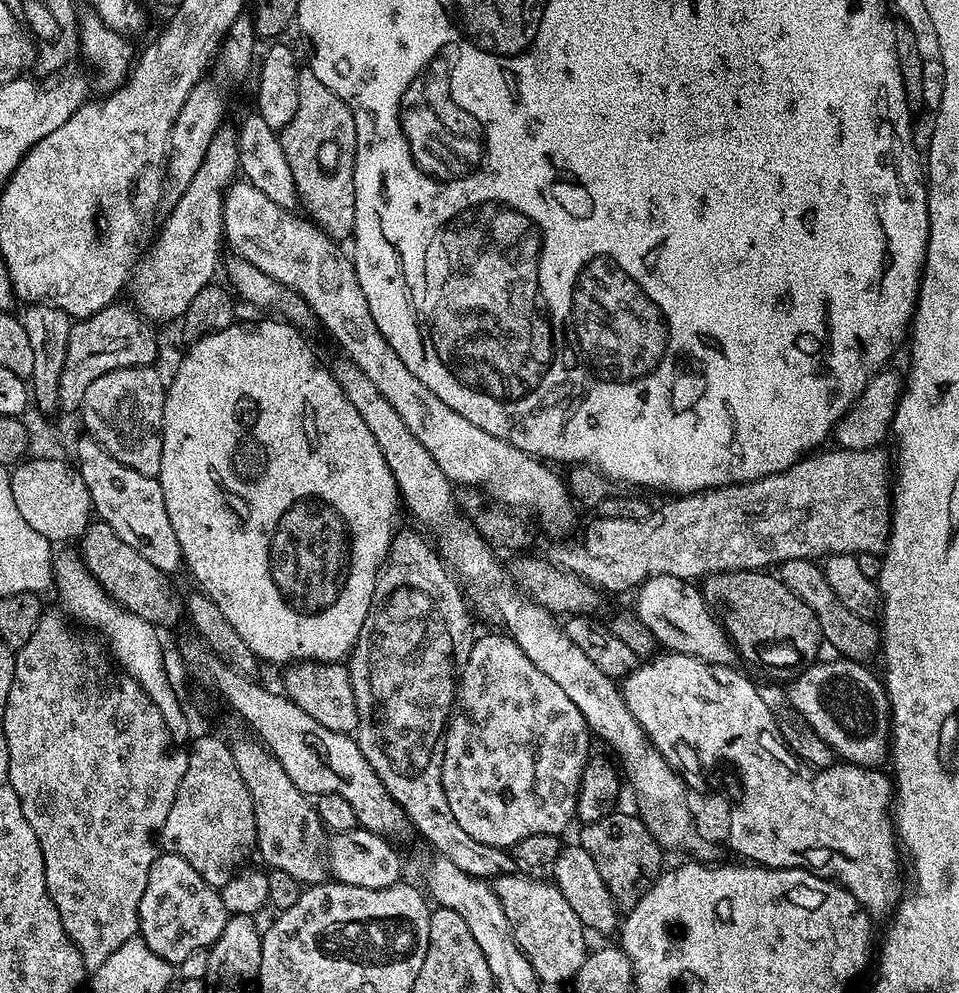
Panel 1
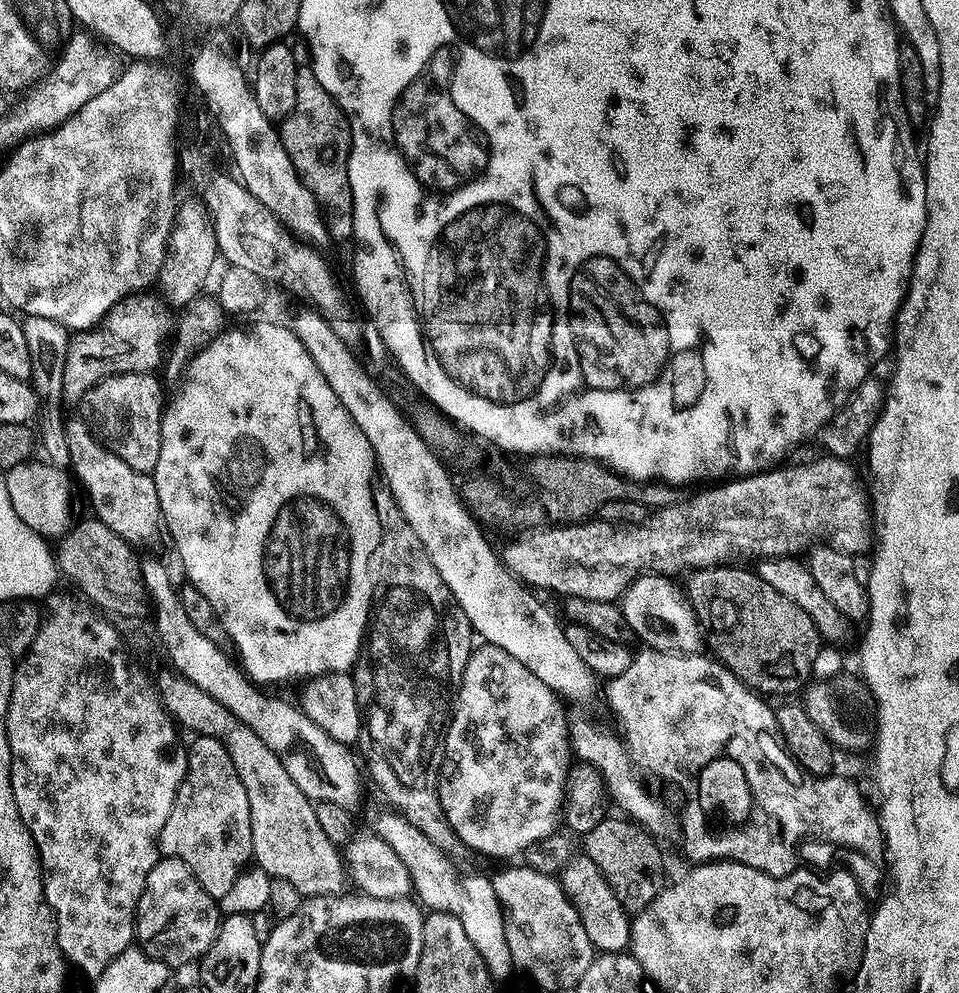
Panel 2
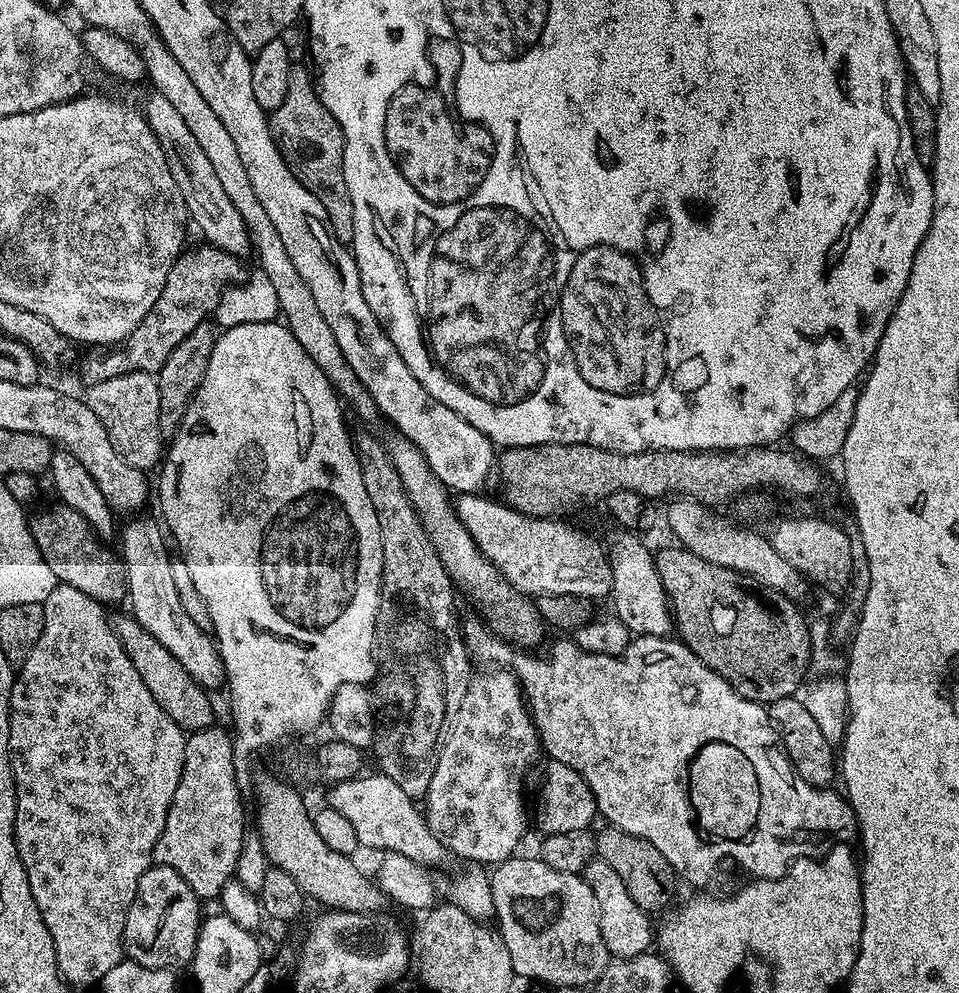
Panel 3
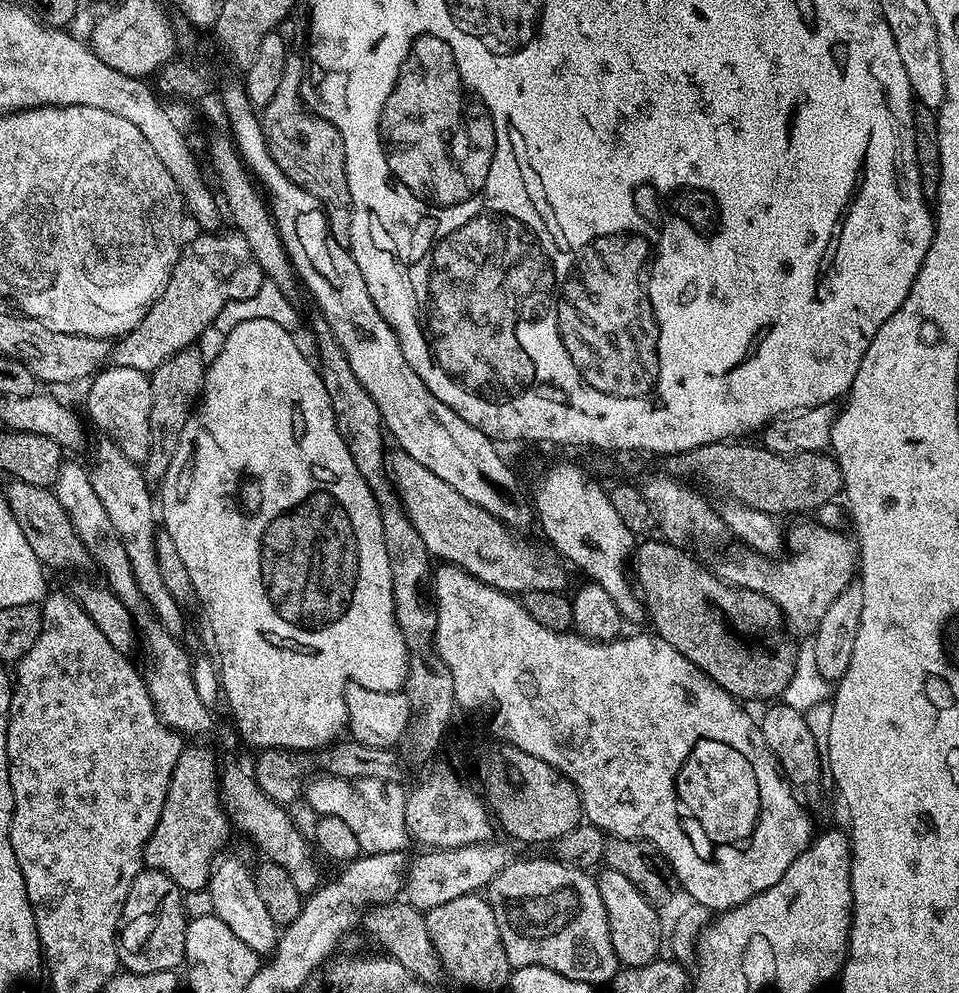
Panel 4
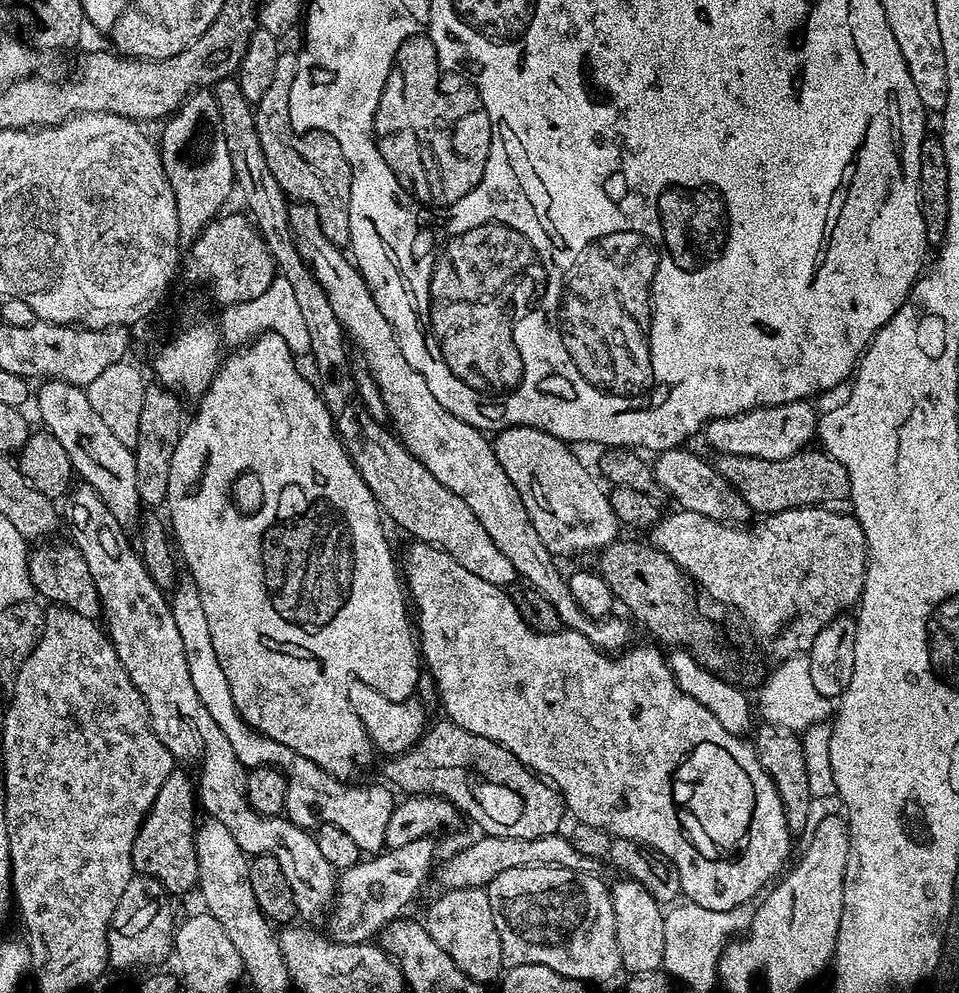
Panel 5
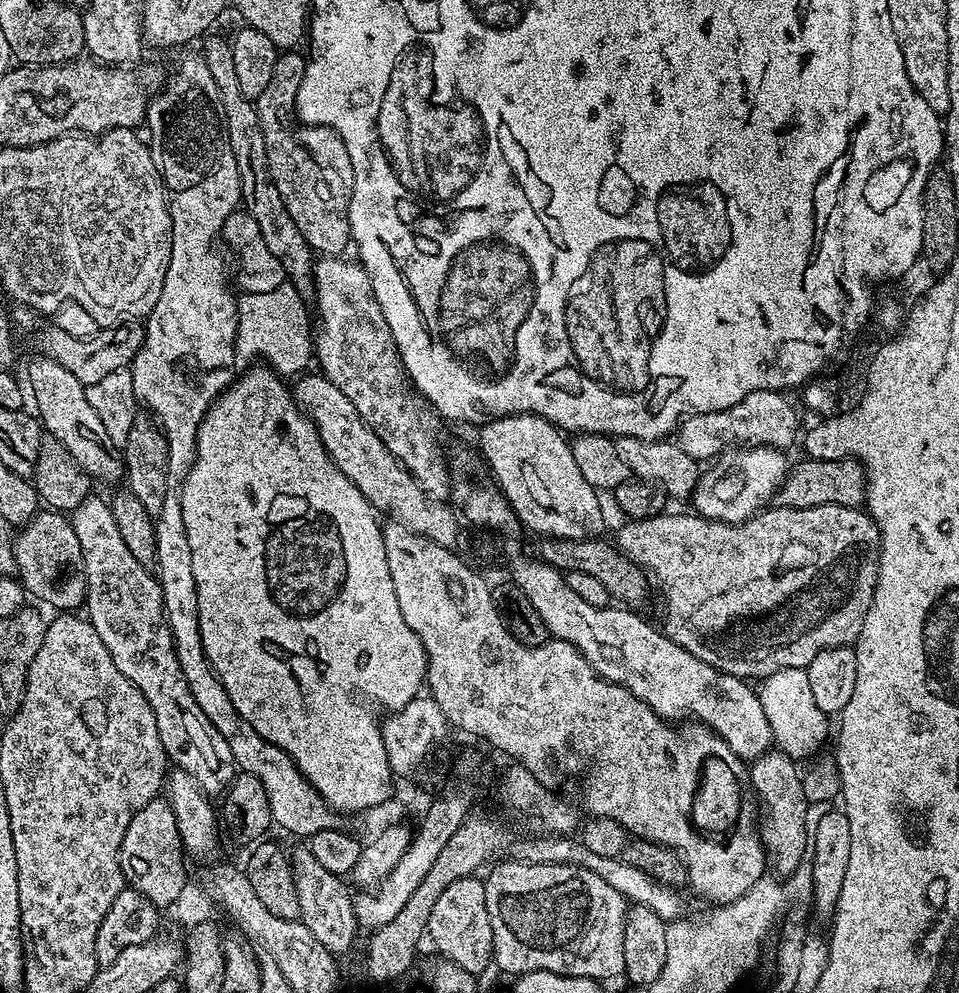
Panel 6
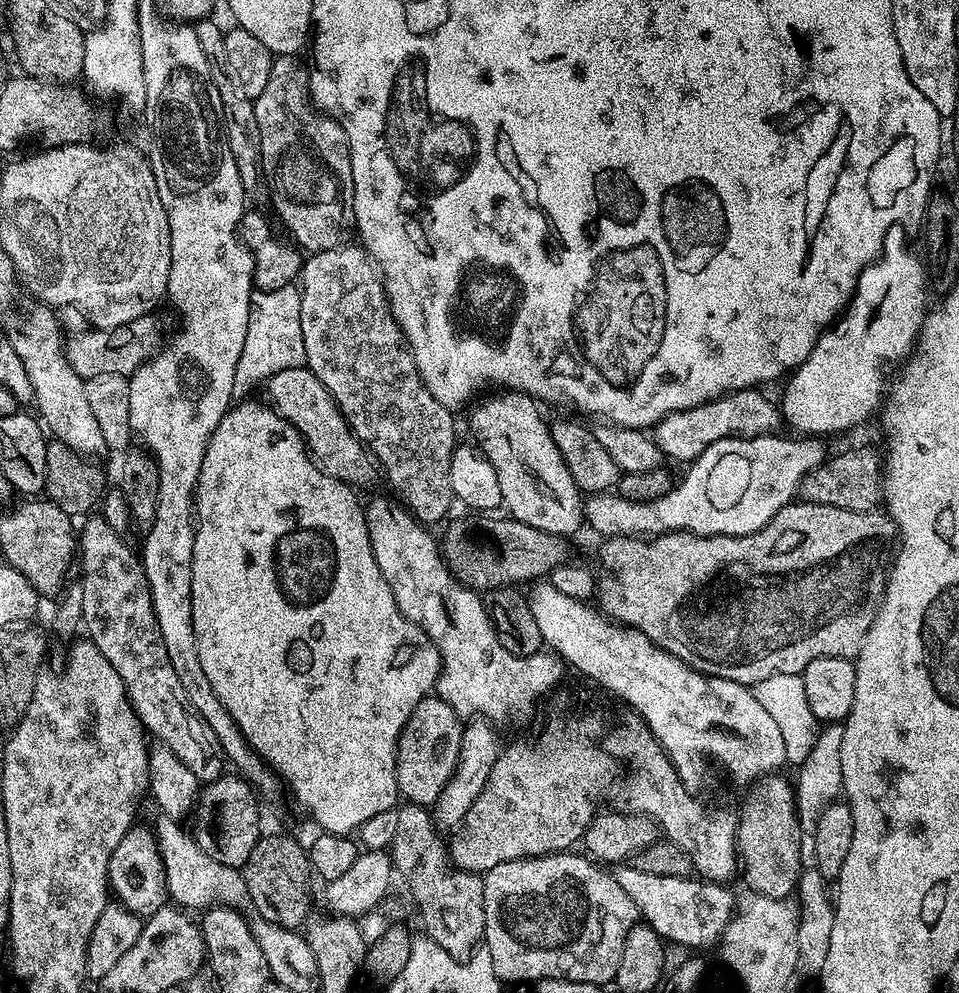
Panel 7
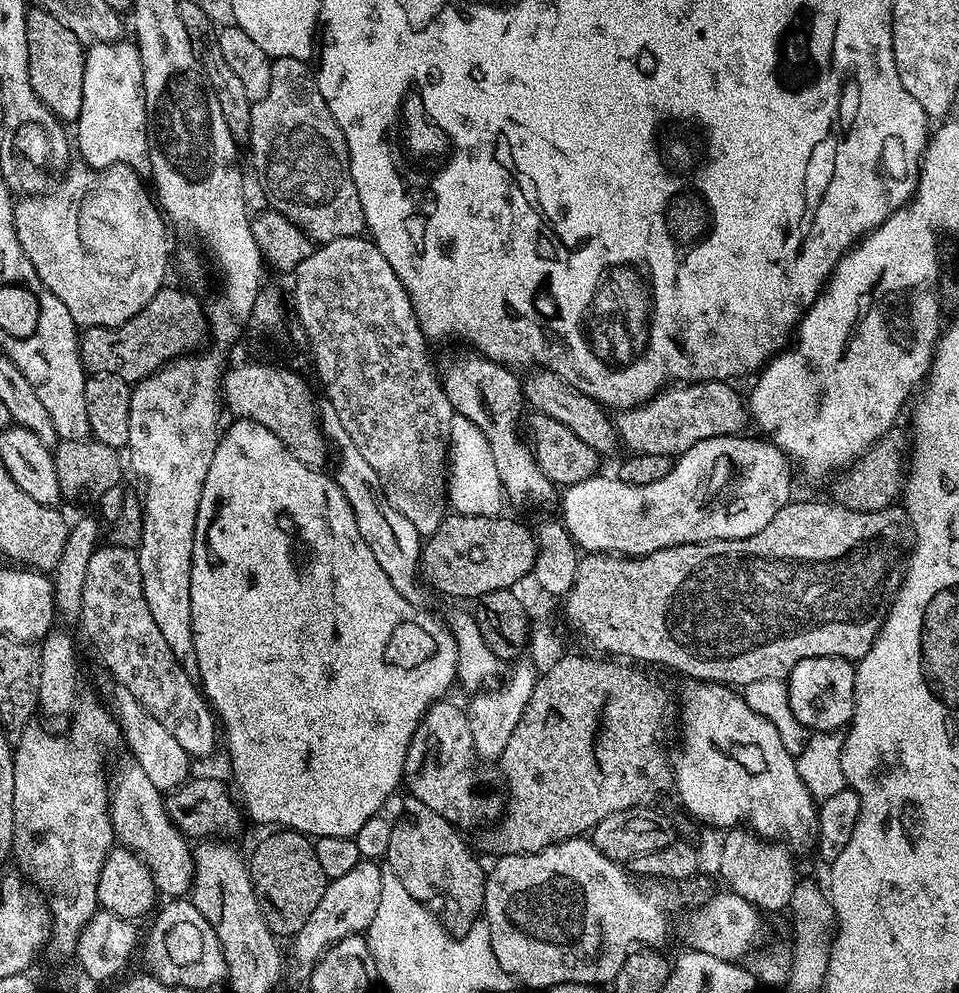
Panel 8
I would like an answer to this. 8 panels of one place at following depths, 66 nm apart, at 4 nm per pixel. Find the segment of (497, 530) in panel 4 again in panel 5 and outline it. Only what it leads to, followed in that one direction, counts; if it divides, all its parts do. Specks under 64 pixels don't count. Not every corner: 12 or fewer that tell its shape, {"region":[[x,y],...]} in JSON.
{"region":[[364,414],[338,435],[381,513],[482,582],[517,574],[470,506]]}

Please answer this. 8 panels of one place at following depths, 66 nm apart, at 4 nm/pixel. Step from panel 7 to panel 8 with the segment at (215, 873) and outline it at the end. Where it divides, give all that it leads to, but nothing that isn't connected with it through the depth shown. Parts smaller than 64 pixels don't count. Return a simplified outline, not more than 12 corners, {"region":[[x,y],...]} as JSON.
{"region":[[142,766],[111,785],[112,835],[152,872],[157,893],[180,898],[192,848]]}

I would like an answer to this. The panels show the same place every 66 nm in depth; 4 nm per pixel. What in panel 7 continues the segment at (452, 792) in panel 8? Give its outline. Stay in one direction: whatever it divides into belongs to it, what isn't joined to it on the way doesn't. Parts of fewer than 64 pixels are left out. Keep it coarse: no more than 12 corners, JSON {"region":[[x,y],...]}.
{"region":[[435,694],[396,747],[396,787],[432,806],[455,772],[462,720]]}

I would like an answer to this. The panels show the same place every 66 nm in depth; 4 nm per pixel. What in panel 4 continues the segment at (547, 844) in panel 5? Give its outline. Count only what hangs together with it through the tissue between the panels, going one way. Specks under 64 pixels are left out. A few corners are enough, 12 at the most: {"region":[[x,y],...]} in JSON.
{"region":[[481,842],[425,851],[407,865],[406,900],[434,906],[487,889],[514,859]]}

